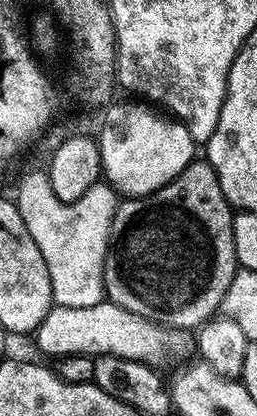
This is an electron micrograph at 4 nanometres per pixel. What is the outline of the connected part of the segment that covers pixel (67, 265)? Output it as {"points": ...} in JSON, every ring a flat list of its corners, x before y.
{"points":[[38,171,26,174,19,181,16,204,28,227,28,235,36,239,44,263,48,263,55,305,92,307,100,303,104,299,102,276,106,270,106,251,110,247,110,228,114,210,120,204,114,186,109,183,93,185,80,199,64,203,56,199,56,191,52,191,45,171]]}

